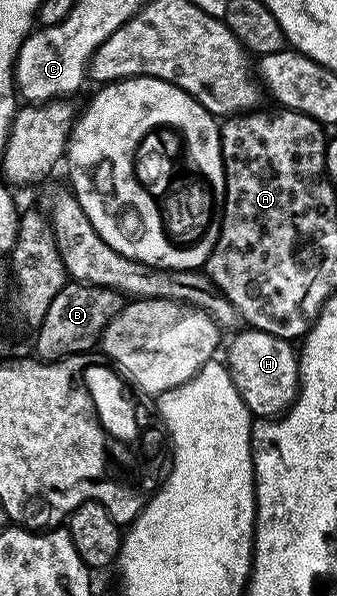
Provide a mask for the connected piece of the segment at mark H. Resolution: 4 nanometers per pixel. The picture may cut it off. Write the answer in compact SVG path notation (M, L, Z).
M239 329L232 335L235 336L227 347L225 362L237 393L241 393L241 401L245 401L252 416L265 419L282 416L299 395L299 356L296 348L291 348L292 340L254 329Z

